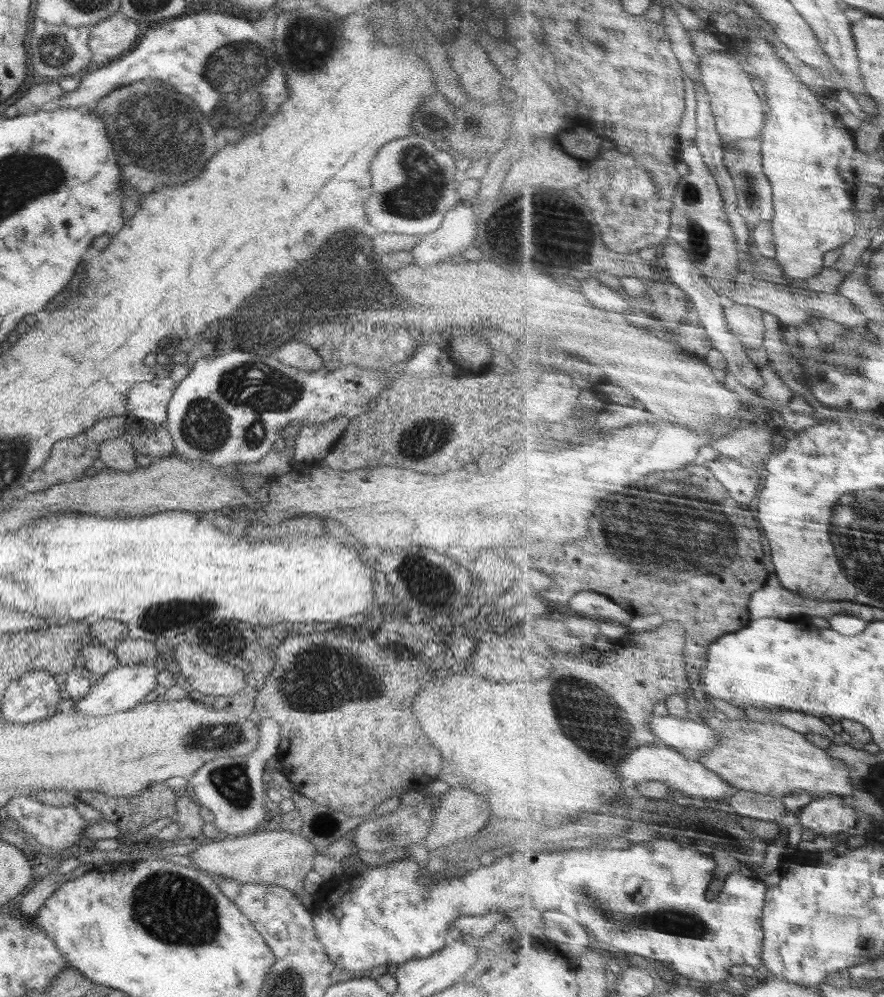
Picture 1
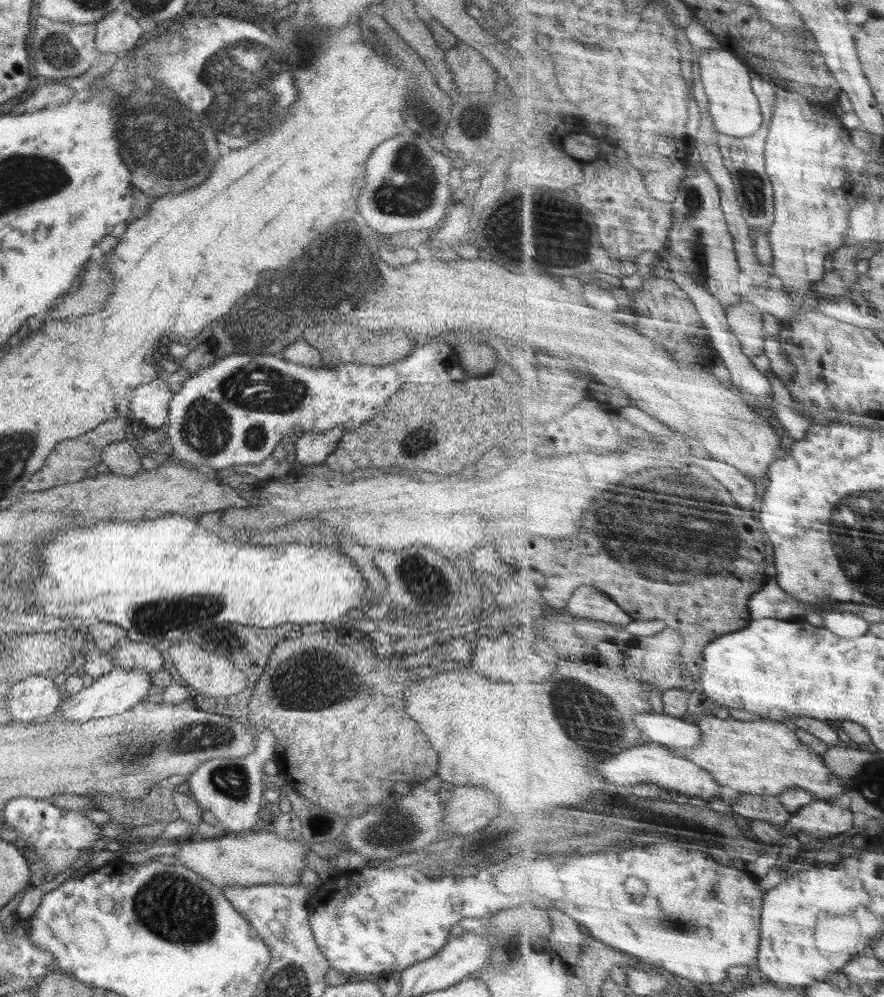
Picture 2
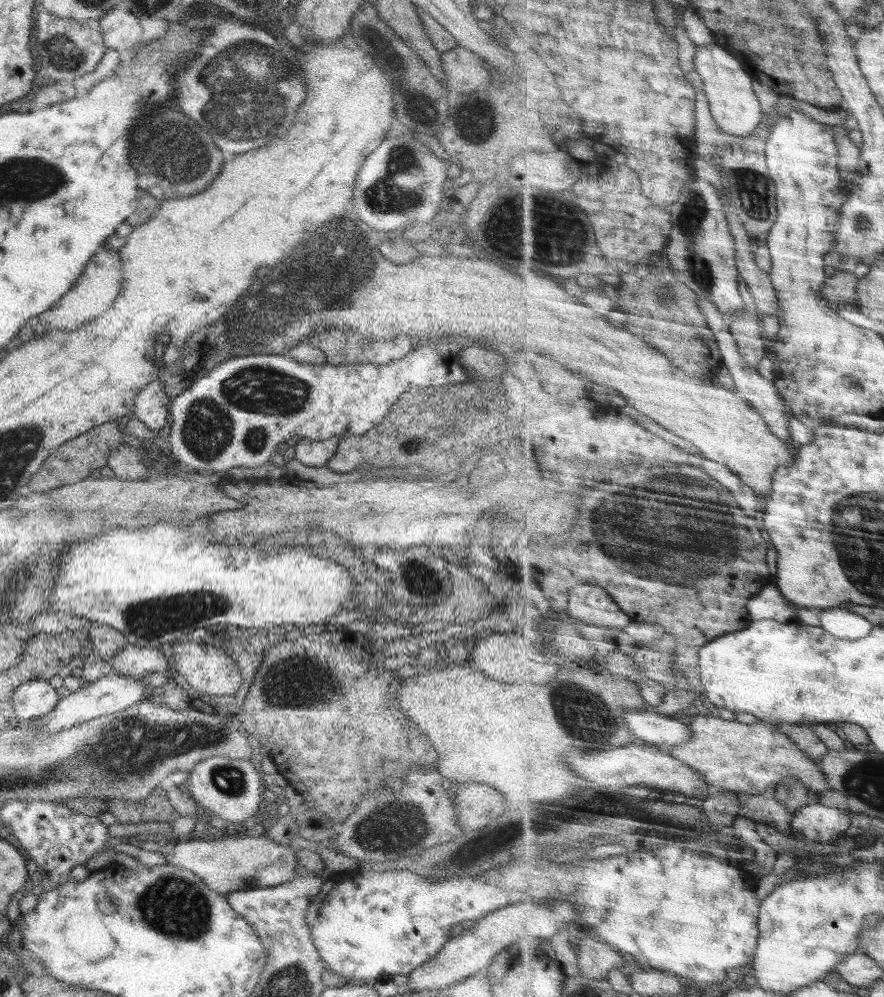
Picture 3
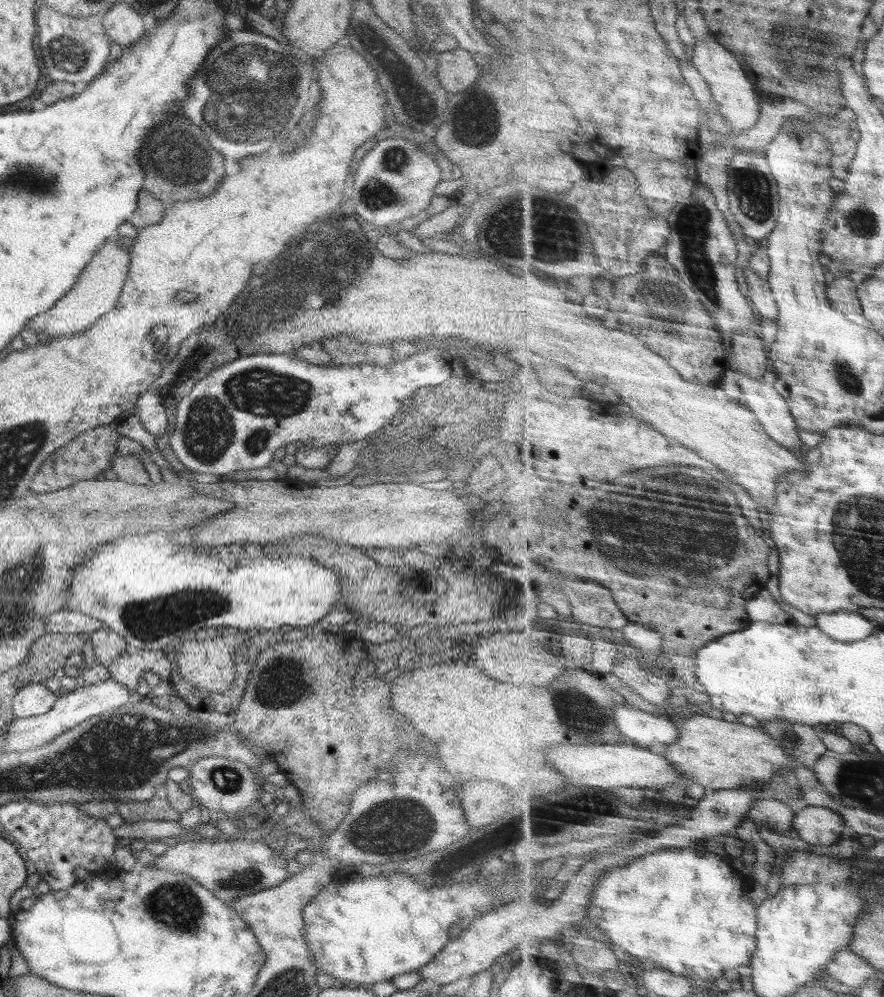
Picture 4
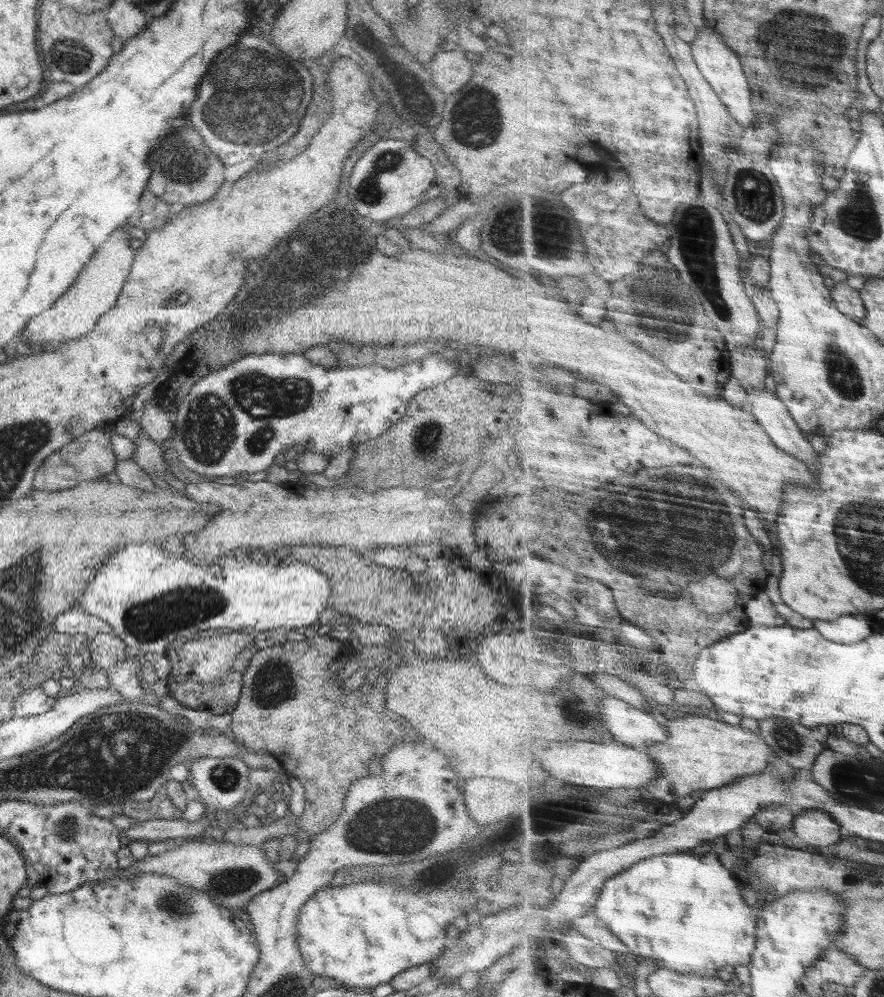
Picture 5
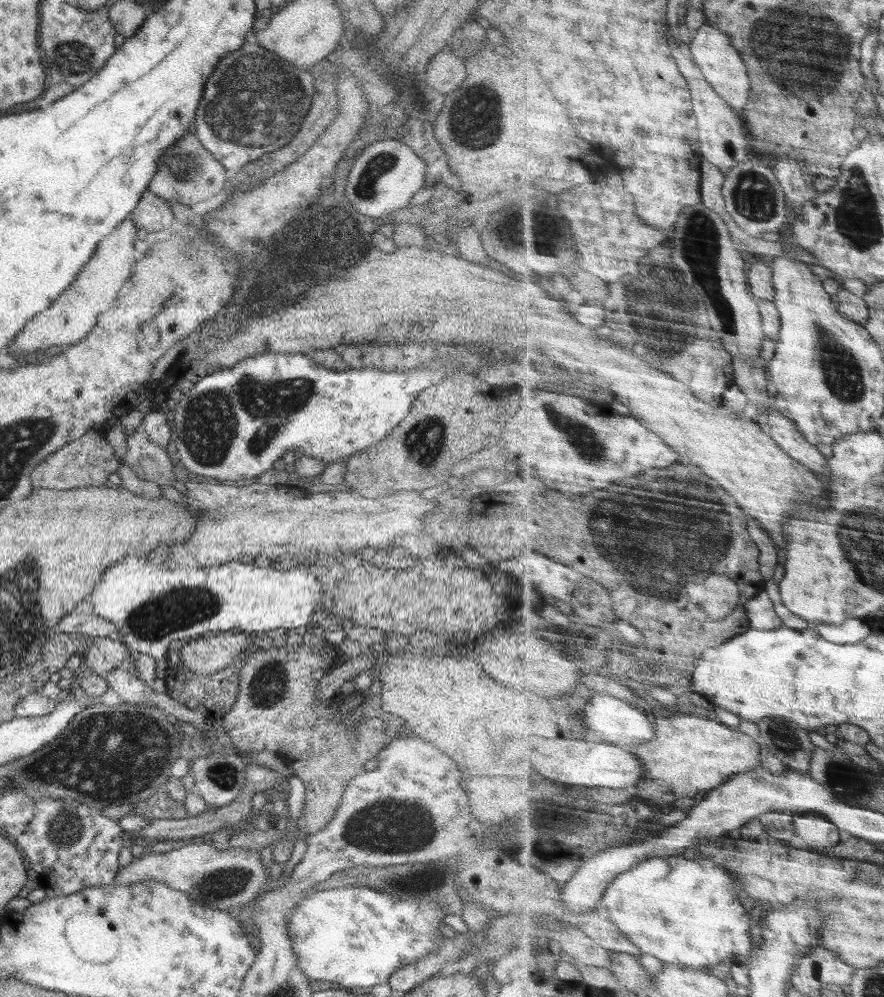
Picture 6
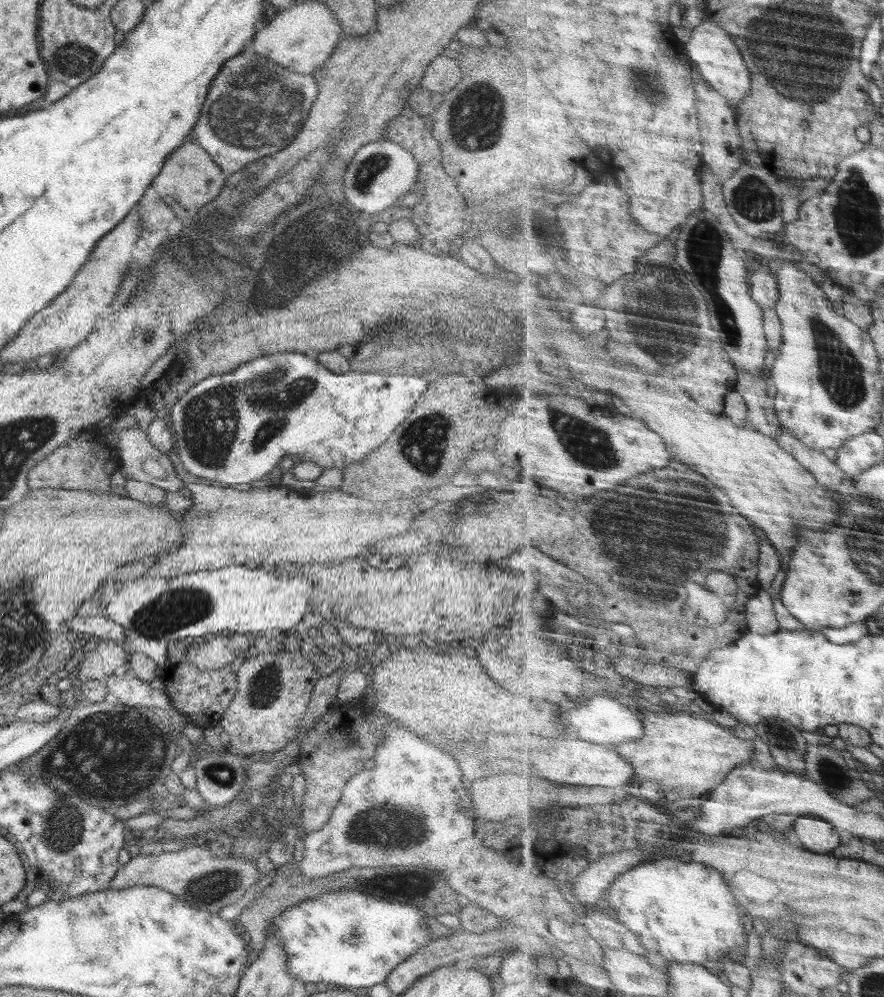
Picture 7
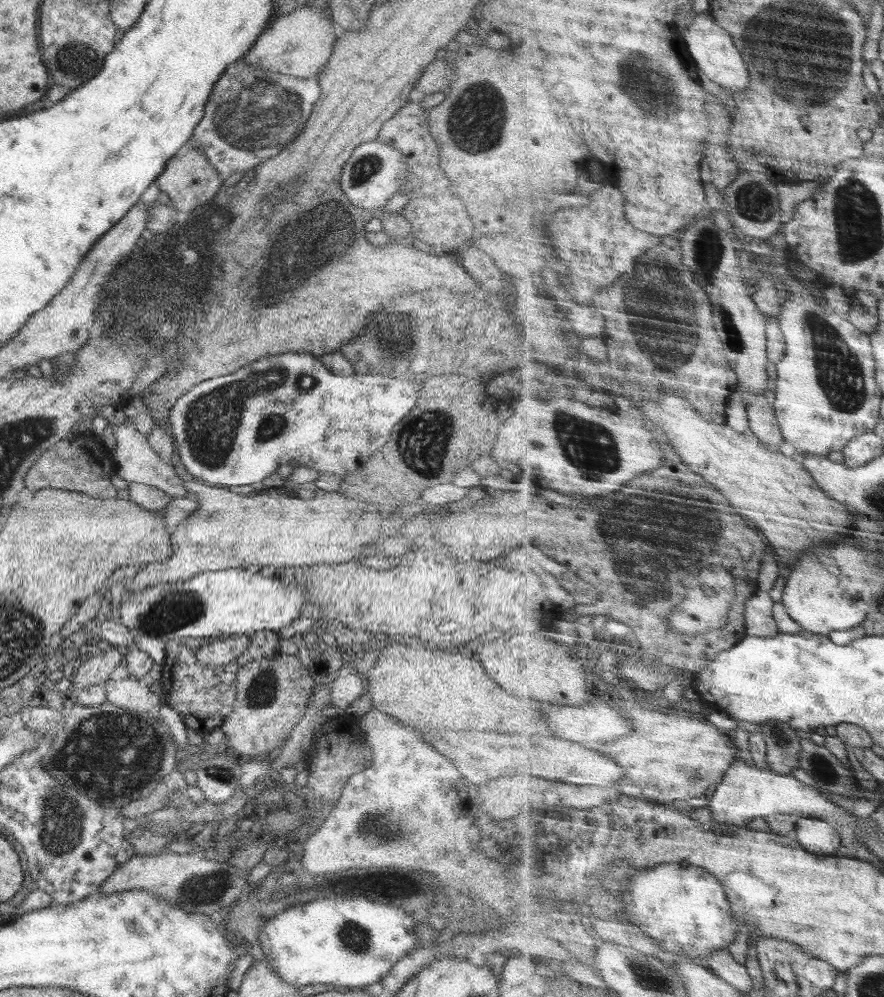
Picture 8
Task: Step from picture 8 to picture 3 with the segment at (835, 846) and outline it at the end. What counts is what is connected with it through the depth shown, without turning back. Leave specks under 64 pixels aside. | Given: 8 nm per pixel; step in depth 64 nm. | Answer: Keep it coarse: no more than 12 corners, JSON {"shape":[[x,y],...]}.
{"shape":[[818,802],[795,813],[792,830],[836,842],[853,814]]}

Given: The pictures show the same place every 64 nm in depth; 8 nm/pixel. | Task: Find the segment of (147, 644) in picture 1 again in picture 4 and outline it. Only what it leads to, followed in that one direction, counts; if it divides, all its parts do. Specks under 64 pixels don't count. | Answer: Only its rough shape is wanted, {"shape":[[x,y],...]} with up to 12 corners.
{"shape":[[127,649],[108,664],[116,683],[138,688],[144,672],[169,681],[161,650]]}

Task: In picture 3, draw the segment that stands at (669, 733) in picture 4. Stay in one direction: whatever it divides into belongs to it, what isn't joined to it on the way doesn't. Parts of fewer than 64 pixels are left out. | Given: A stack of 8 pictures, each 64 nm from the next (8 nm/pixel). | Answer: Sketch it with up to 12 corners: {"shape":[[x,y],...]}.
{"shape":[[628,712],[646,744],[687,743],[688,722],[658,712]]}

